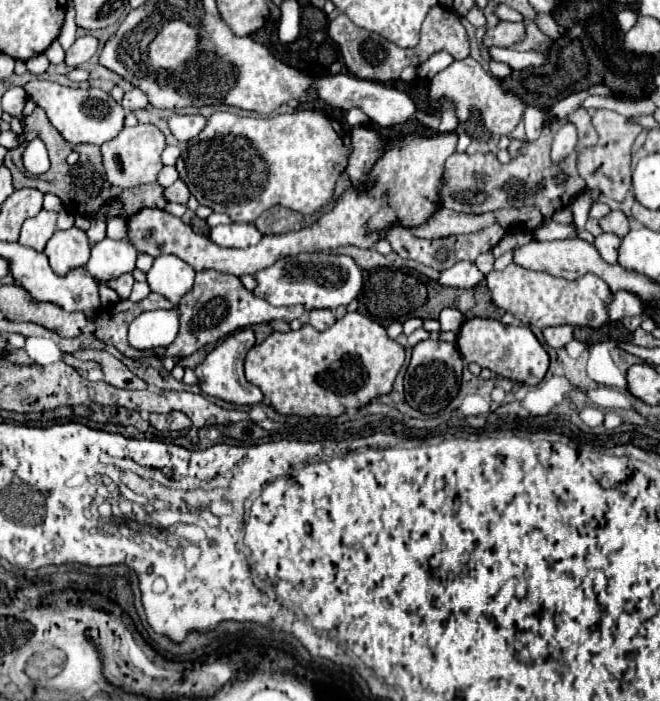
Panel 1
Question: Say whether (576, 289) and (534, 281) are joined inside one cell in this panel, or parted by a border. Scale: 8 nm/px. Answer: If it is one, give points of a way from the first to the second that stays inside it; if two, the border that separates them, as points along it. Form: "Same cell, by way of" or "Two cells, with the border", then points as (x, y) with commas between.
Same cell, by way of (555, 283)

